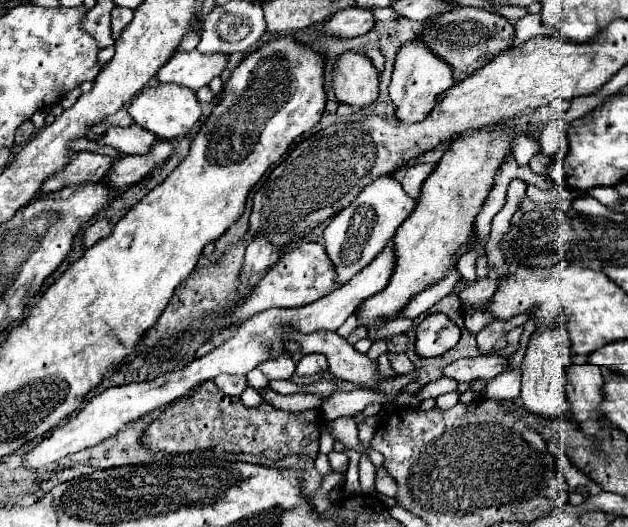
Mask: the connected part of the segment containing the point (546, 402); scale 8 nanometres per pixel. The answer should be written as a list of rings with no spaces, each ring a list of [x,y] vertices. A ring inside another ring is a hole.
[[[557,319],[555,327],[547,327],[547,329],[537,329],[531,335],[527,353],[523,357],[521,363],[521,373],[523,373],[523,381],[521,381],[521,395],[519,395],[519,403],[529,411],[529,413],[537,413],[541,417],[547,419],[557,419],[561,415],[569,413],[569,403],[565,399],[565,367],[571,363],[571,341],[569,341],[569,333],[565,327],[565,319]]]

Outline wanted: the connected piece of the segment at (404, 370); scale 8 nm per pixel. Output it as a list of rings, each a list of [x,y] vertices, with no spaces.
[[[389,353],[389,361],[391,361],[391,367],[397,375],[407,375],[415,369],[411,359],[405,353]]]

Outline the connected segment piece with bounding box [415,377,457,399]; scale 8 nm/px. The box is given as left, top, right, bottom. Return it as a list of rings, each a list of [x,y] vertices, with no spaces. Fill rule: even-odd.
[[[441,377],[441,379],[437,379],[433,383],[427,383],[425,387],[421,387],[415,395],[419,399],[427,399],[427,397],[433,397],[435,399],[435,397],[439,397],[443,393],[449,393],[449,391],[457,391],[457,381],[447,379],[447,377]]]

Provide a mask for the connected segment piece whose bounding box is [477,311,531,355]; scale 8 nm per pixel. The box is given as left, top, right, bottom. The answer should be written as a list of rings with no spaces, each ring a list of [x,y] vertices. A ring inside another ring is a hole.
[[[527,311],[527,313],[515,315],[513,319],[495,319],[489,325],[485,325],[477,333],[477,345],[483,351],[483,355],[491,355],[491,353],[497,353],[503,347],[507,347],[507,333],[513,327],[521,327],[529,317],[531,317],[531,313]]]

